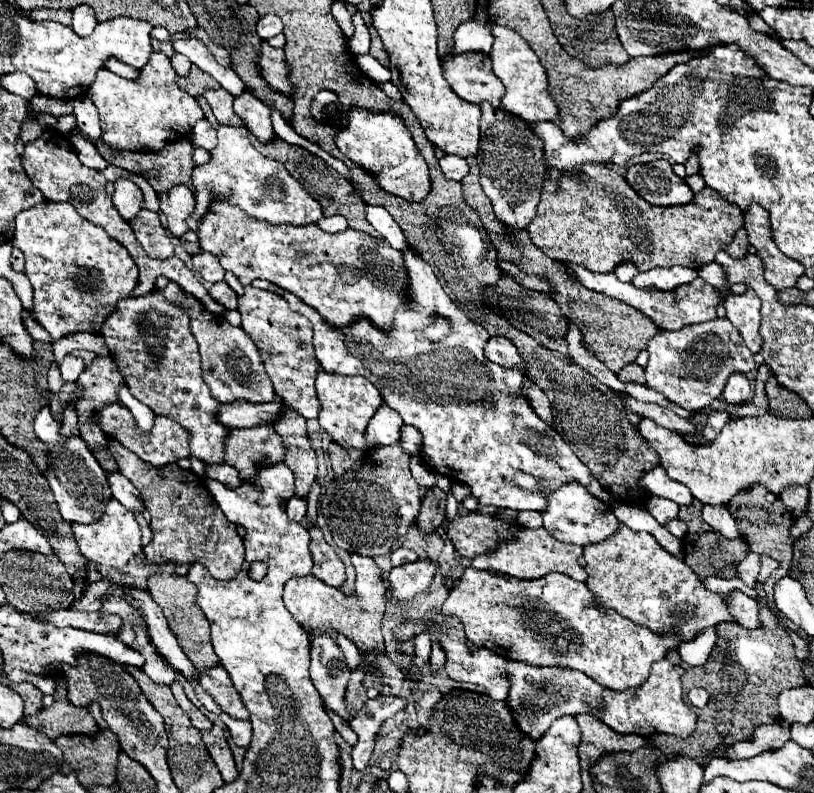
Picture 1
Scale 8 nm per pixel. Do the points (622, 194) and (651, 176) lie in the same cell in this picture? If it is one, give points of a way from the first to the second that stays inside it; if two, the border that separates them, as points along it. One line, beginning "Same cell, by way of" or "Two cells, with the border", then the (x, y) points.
Two cells, with the border (627, 177), (628, 184), (636, 191), (636, 194), (653, 205), (683, 206), (684, 204), (690, 204), (694, 199), (695, 193)

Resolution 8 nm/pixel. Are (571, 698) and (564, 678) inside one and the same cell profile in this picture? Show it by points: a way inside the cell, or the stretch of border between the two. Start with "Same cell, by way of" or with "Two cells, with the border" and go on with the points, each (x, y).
Same cell, by way of (574, 686)

